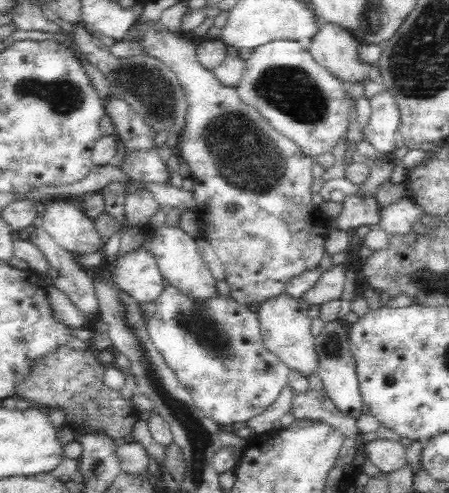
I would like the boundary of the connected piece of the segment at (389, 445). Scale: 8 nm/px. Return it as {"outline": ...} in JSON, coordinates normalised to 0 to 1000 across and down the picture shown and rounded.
{"outline":[[[857,888],[826,892],[817,899],[815,915],[824,935],[851,961],[873,959],[906,941],[906,919],[891,897]]]}

